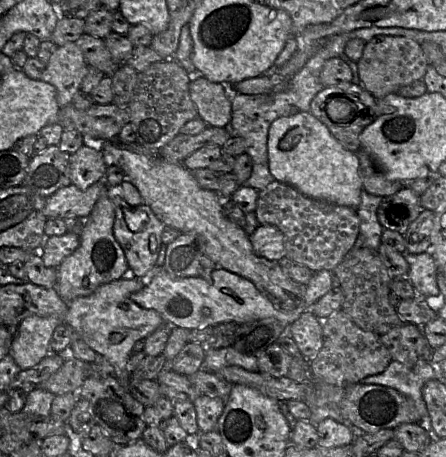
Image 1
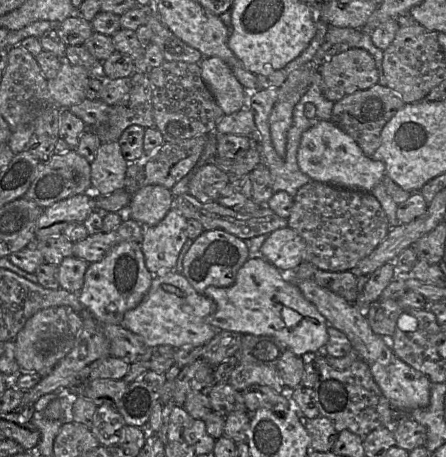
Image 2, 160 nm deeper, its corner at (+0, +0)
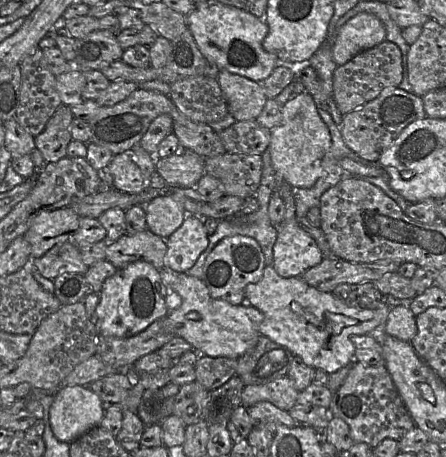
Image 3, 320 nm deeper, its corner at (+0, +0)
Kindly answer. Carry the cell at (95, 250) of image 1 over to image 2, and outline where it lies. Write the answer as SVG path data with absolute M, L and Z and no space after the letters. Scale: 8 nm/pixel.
M125 241L113 247L102 260L89 264L78 297L99 323L119 325L124 314L143 300L152 279L140 244Z

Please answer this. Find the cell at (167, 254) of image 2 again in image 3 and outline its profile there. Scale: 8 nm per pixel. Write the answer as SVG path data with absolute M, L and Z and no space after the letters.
M187 215L182 225L165 239L164 268L179 273L190 269L208 247L209 237L203 218Z

